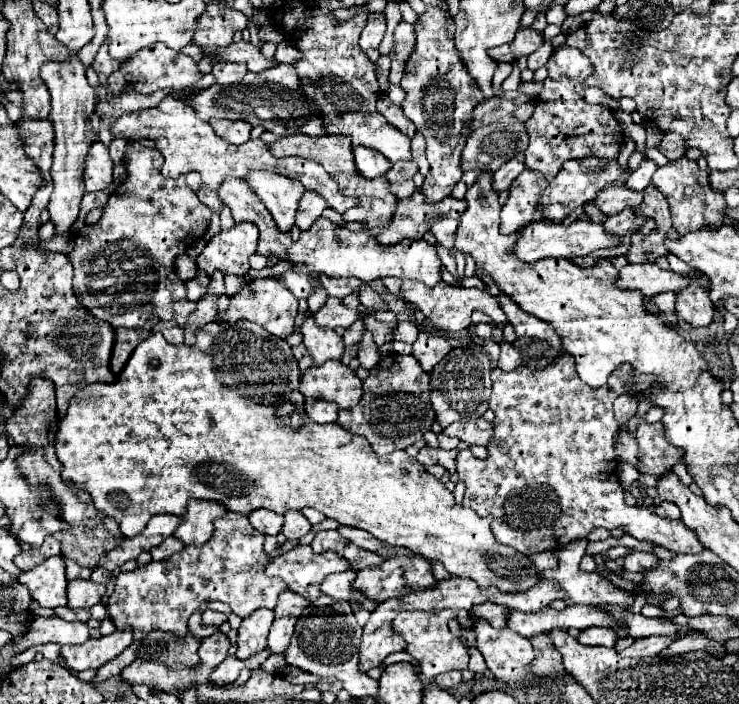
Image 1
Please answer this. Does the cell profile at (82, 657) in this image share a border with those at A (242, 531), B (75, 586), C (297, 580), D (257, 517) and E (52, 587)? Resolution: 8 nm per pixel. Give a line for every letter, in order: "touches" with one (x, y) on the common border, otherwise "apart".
A: touches (126, 630)
B: apart
C: apart
D: apart
E: apart

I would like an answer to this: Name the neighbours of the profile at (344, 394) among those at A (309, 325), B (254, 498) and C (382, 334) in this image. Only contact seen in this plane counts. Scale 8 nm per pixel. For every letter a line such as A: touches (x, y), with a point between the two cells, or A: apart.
A: touches (327, 361)
B: touches (298, 386)
C: apart

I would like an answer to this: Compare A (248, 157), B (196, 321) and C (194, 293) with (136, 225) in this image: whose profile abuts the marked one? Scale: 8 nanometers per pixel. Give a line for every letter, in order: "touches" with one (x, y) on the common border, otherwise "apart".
A: touches (162, 165)
B: touches (191, 314)
C: touches (187, 294)

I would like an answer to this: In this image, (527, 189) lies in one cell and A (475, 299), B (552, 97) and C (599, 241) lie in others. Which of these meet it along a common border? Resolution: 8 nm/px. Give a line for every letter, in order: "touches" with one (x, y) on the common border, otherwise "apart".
A: apart
B: touches (537, 172)
C: touches (529, 225)

